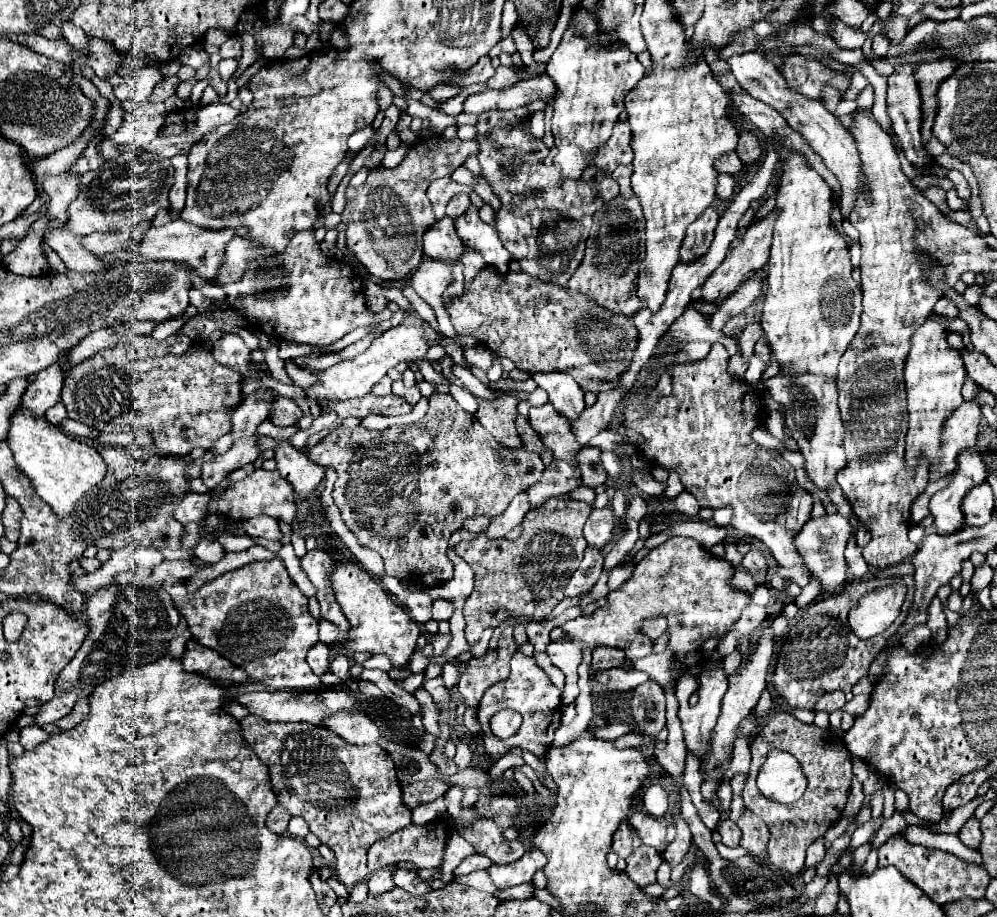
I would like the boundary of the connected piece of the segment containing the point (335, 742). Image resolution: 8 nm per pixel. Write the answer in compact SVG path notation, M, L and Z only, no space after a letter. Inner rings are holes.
M247 715L245 719L239 721L241 729L243 729L243 739L255 749L255 753L259 755L259 759L269 765L271 775L273 775L273 791L279 799L279 805L283 809L287 809L293 817L303 817L311 829L311 833L315 833L319 837L319 841L323 845L327 845L329 849L333 849L335 853L335 869L337 869L337 879L347 887L353 889L359 881L363 881L367 877L367 849L381 837L389 837L391 833L407 827L411 823L411 811L405 807L403 799L401 799L401 785L397 781L395 775L395 767L393 767L393 779L387 779L381 785L375 785L375 771L371 771L371 765L393 765L393 759L381 749L377 747L377 755L371 749L369 757L365 761L363 767L363 749L349 745L347 749L353 749L353 757L345 757L345 739L337 737L333 731L319 727L319 725L309 725L309 723L269 723L257 715ZM355 781L371 781L369 785L359 787ZM345 791L369 791L365 793L365 797L361 795L353 795L345 799Z

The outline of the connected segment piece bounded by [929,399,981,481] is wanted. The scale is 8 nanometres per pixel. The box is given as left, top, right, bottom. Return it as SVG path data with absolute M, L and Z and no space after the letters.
M975 399L965 401L945 423L943 431L943 455L941 461L929 471L929 481L937 481L951 473L957 465L957 453L961 449L973 447L973 437L971 437L971 427L979 425L981 419L981 407Z

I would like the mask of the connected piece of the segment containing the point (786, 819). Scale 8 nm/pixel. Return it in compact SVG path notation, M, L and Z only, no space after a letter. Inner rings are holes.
M789 711L773 713L765 721L765 725L757 731L757 737L749 743L749 749L751 749L753 761L751 761L749 777L747 777L745 791L743 791L745 807L749 811L753 811L755 815L759 815L771 831L769 849L767 849L769 863L785 873L797 875L803 871L807 847L817 837L821 837L829 827L833 827L841 817L841 811L849 797L849 787L851 787L851 777L853 777L851 753L847 751L843 739L837 733L833 733L833 729L821 729L815 723L811 723L811 725L801 723ZM771 749L789 751L793 757L797 757L797 761L803 767L803 773L807 775L807 781L809 781L807 793L801 799L797 799L795 803L783 805L783 803L771 801L771 799L763 797L761 791L757 789L757 783L755 783L757 771L765 763L765 757Z

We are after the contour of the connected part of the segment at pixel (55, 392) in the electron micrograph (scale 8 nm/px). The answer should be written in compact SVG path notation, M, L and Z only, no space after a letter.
M67 355L61 357L61 361L53 363L49 369L37 373L35 381L23 393L23 401L19 405L21 411L29 411L33 417L43 417L45 411L57 403L65 377L65 373L61 371L61 363L65 359Z

